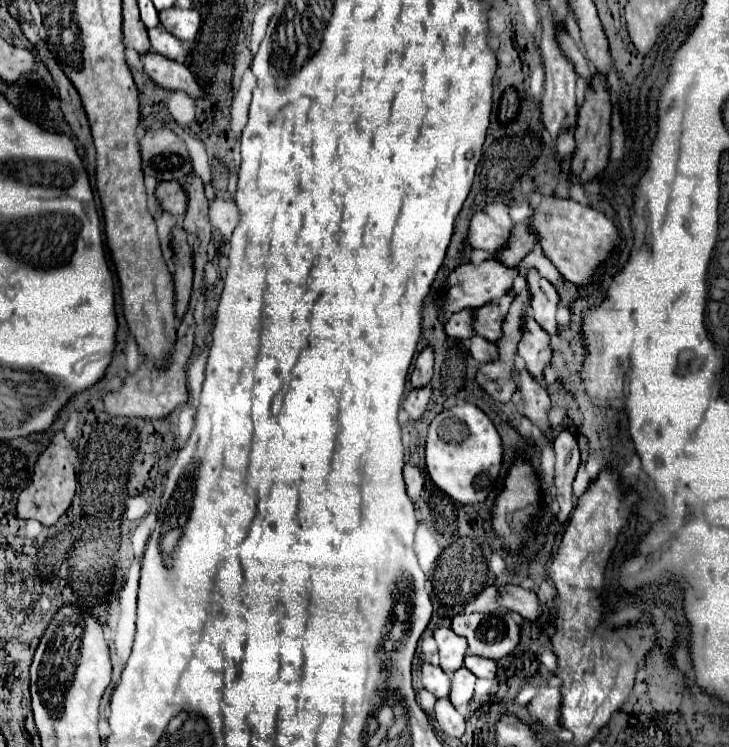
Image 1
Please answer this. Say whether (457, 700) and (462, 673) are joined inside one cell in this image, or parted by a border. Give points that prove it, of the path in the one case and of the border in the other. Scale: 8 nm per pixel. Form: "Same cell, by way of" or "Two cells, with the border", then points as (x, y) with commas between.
Same cell, by way of (460, 687)

